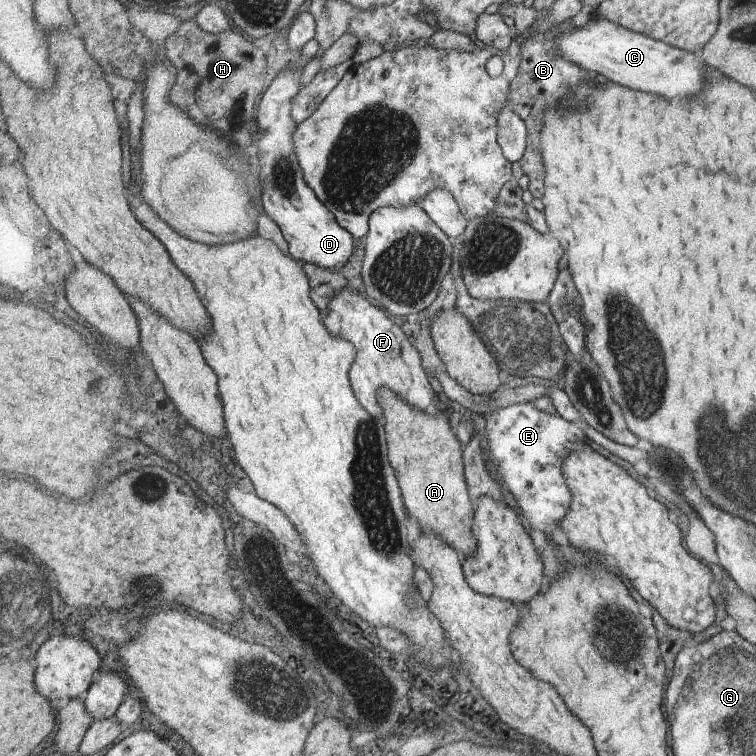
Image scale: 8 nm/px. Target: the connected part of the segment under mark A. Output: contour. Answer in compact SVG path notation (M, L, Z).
M383 386L377 392L380 411L386 422L386 434L389 436L390 458L393 460L393 468L397 468L397 478L401 480L401 490L403 490L404 503L409 510L408 514L417 519L421 530L425 530L427 534L441 536L462 557L476 554L478 541L473 532L476 509L465 478L465 446L455 435L455 418L448 412L436 411L435 408L433 411L421 410L411 402L405 402L389 386Z

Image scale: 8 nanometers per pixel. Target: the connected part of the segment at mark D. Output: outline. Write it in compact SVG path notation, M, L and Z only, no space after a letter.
M287 66L275 76L269 88L264 91L259 102L257 124L259 124L258 157L262 201L264 210L279 225L284 237L284 249L295 259L303 263L313 263L321 268L340 270L349 262L355 252L357 239L343 228L336 216L317 196L305 178L293 136L297 124L291 119L291 100L301 86L300 69Z

